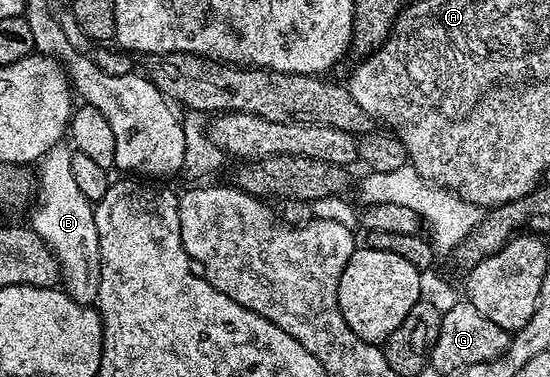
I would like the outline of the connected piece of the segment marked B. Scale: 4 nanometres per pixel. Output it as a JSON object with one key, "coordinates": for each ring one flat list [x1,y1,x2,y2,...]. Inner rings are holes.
{"coordinates":[[58,144,39,159,39,207,32,212,29,225,37,232,37,236,41,236,41,240,49,244,49,248,57,256,62,289,66,290,75,302,95,304,99,300,101,284,101,248,95,223,95,208,85,196,85,192,77,188,77,180,73,180,71,156,72,151,66,145]]}

